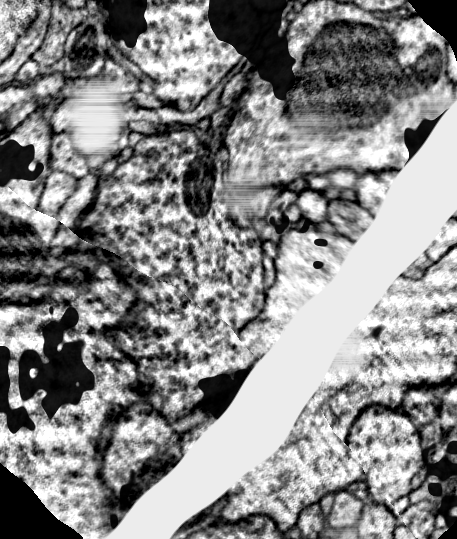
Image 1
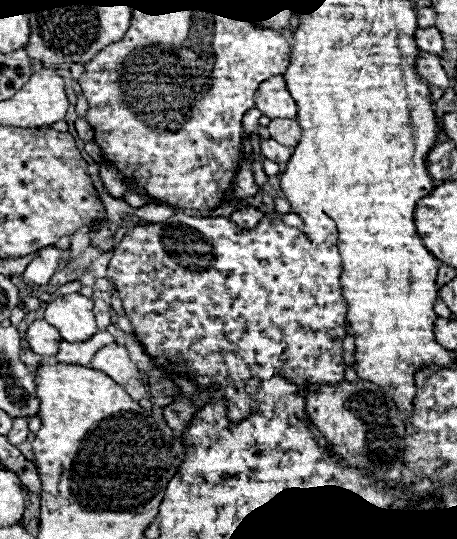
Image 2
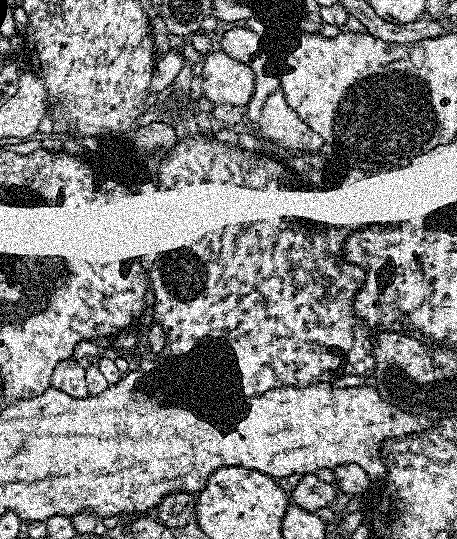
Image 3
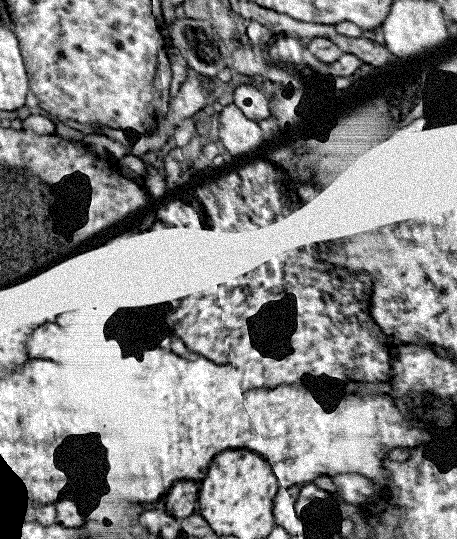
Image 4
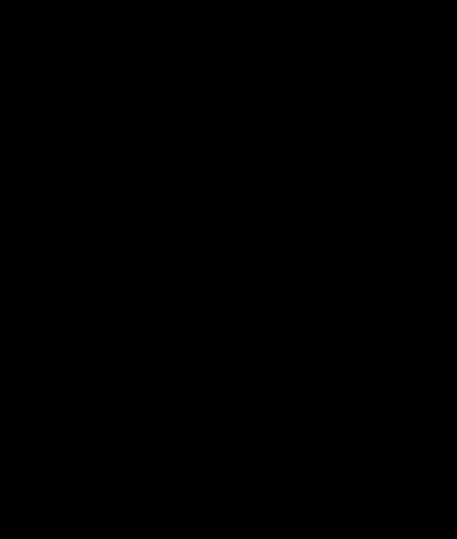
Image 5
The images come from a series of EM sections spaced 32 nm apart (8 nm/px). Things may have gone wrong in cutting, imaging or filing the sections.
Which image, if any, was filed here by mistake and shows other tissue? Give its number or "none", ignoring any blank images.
none

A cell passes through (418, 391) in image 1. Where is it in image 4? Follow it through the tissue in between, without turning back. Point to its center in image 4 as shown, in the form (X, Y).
(181, 499)

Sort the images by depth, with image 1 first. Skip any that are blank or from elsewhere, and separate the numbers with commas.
1, 4, 2, 3

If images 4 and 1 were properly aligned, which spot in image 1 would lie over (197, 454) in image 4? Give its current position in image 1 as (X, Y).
(381, 388)

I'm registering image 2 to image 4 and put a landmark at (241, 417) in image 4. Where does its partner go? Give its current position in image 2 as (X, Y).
(390, 237)

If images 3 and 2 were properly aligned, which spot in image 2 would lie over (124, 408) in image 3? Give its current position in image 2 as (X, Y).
(318, 163)

